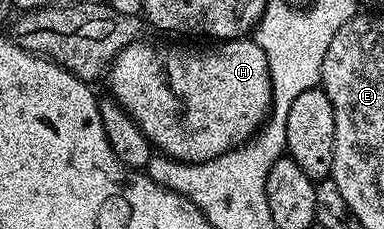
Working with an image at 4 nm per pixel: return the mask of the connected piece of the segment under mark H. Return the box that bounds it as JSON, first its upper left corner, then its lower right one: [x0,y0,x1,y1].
[109,38,272,163]

